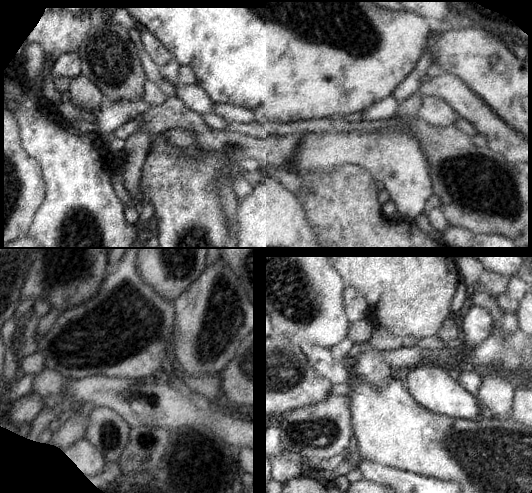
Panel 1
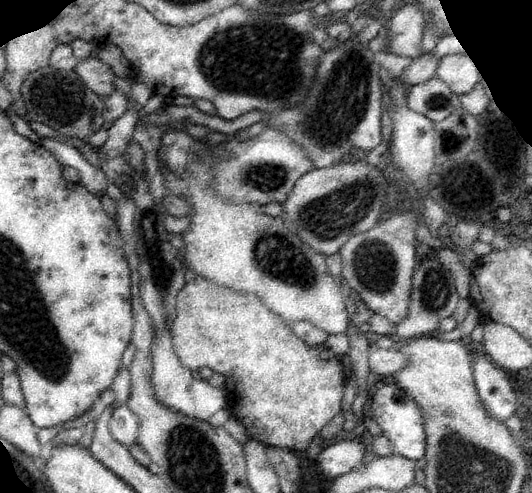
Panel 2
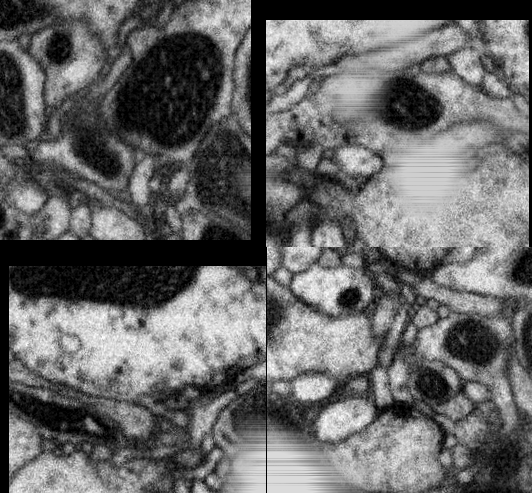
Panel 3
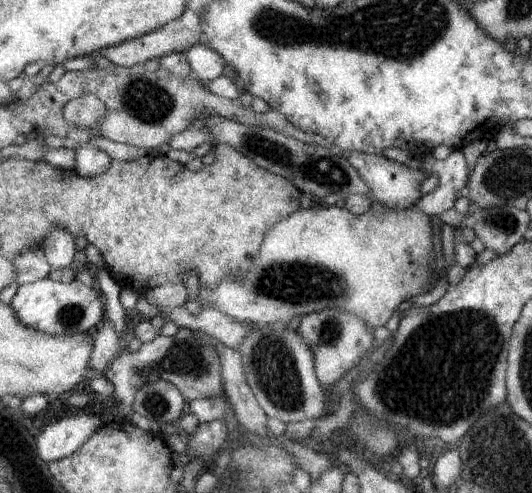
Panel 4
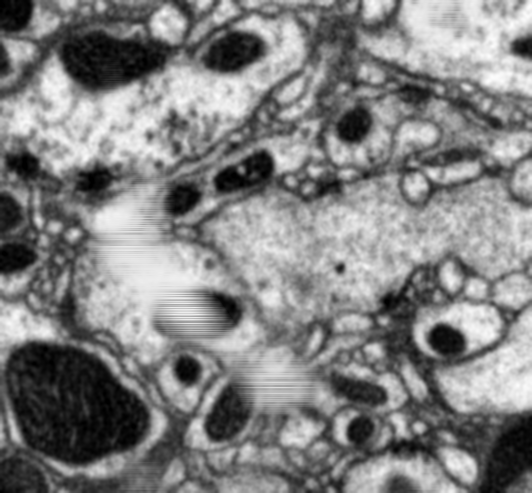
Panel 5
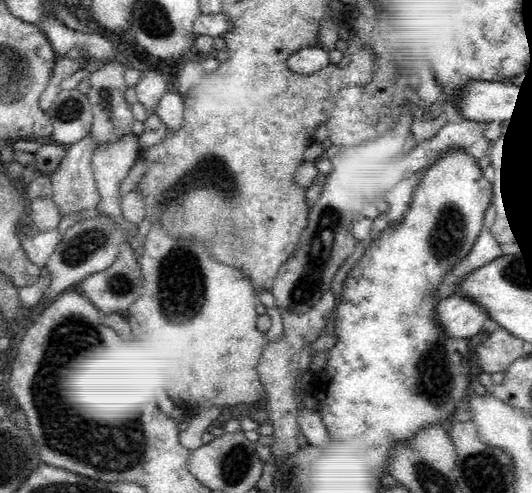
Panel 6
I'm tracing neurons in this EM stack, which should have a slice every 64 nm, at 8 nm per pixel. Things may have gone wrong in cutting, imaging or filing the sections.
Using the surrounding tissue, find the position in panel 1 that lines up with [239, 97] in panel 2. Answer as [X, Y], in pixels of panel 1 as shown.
[116, 241]

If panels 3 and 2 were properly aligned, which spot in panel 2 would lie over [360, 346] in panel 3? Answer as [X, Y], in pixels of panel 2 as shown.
[439, 369]

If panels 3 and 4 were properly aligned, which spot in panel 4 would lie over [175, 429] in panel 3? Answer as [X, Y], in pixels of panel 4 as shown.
[428, 185]

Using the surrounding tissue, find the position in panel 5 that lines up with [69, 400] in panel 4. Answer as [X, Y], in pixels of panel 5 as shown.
[444, 420]

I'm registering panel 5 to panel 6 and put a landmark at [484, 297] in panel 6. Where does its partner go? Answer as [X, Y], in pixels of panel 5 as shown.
[183, 12]

